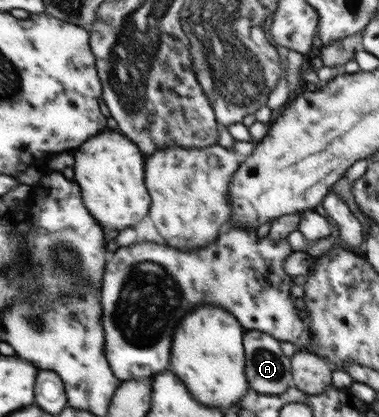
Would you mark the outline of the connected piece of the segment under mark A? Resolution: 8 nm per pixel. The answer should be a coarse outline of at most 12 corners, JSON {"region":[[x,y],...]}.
{"region":[[244,331],[245,372],[259,394],[294,386],[281,341]]}

